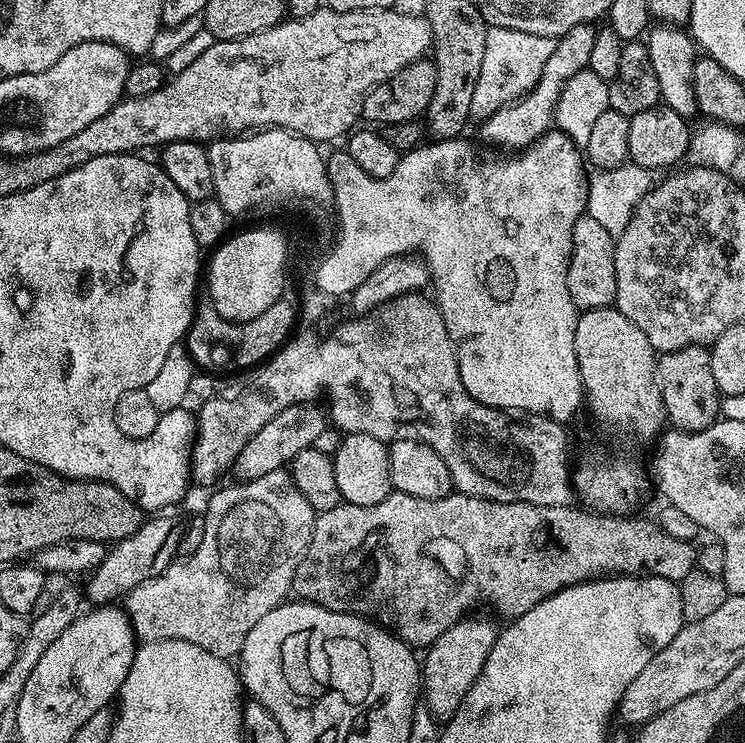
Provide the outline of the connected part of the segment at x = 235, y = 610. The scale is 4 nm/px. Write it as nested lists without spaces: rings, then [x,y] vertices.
[[[279,468],[262,474],[262,478],[247,481],[239,492],[224,488],[212,496],[208,513],[203,513],[205,534],[196,554],[177,558],[162,574],[142,582],[126,597],[128,620],[140,642],[154,640],[181,640],[194,642],[202,650],[210,650],[218,658],[231,661],[239,657],[246,634],[270,610],[285,603],[292,586],[292,575],[300,561],[308,554],[308,543],[316,525],[317,513],[302,498],[298,486],[292,481],[291,471]]]

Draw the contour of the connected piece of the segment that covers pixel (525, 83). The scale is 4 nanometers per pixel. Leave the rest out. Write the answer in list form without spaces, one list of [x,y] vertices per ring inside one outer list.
[[[489,27],[486,34],[486,54],[482,54],[482,74],[478,74],[474,99],[470,102],[470,117],[483,122],[496,111],[523,99],[539,82],[539,76],[551,56],[553,47],[554,40],[551,36]]]

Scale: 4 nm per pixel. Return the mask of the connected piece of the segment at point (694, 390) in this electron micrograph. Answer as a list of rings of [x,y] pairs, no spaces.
[[[695,344],[694,346],[686,346],[682,350],[663,353],[656,362],[656,381],[660,384],[667,423],[675,431],[701,432],[721,419],[720,401],[722,397],[718,390],[718,382],[714,382],[714,373],[710,366],[710,351],[705,345]]]

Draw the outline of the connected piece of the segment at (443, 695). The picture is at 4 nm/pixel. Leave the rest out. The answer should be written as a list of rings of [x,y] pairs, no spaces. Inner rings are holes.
[[[460,620],[428,645],[422,656],[422,704],[438,722],[447,722],[466,698],[498,635],[488,620]]]

